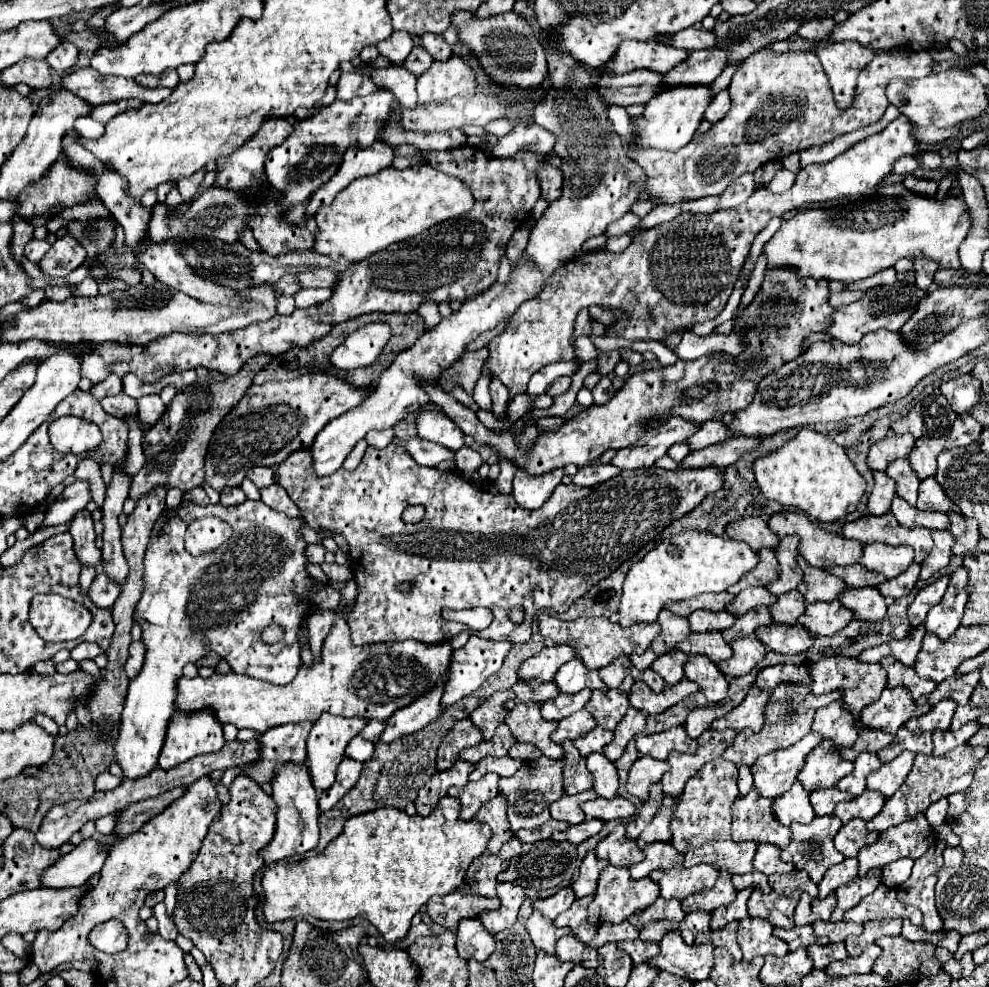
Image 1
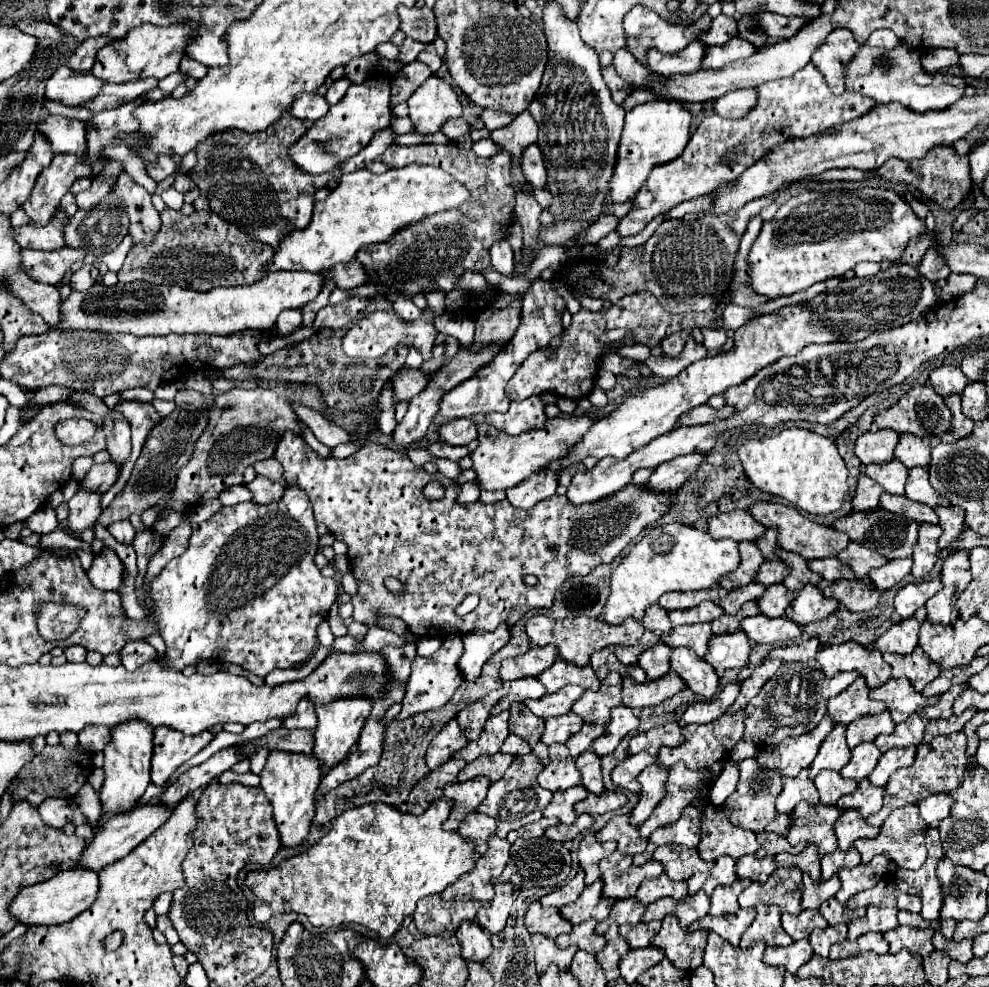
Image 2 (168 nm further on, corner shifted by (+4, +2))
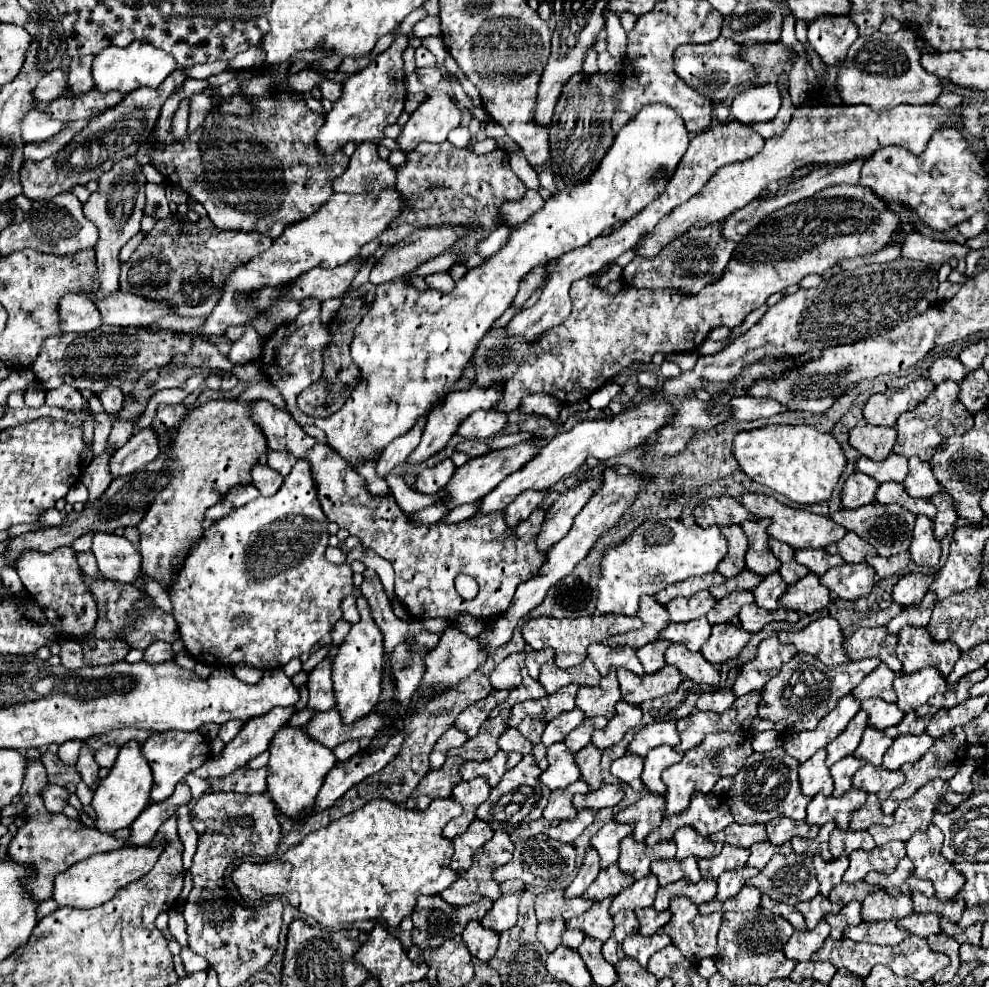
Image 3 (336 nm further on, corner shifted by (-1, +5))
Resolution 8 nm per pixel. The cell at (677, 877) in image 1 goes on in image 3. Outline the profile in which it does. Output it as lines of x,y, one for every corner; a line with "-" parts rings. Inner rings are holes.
691,827
677,829
673,841
677,845
677,855
675,855
677,861
683,861
689,855
703,859
703,857
715,857
721,853
721,845
715,845
709,839
697,835
695,829
691,829

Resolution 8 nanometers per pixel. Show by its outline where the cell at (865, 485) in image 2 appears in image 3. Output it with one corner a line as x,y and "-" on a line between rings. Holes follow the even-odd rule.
855,471
843,487
843,507
845,509
857,509
863,505
869,505
875,501
875,491
879,489
879,483
859,471

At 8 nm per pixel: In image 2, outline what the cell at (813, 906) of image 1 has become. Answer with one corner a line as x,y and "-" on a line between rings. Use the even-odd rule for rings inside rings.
804,874
804,892
802,892
802,908
820,908
822,900
834,896
840,888
840,878
834,874
830,880
814,882
808,874

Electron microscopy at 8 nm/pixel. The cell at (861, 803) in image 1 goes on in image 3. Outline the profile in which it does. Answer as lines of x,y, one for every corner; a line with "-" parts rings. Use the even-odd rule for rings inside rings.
865,765
853,775
853,787
863,789
865,793
875,793
881,803
903,781
905,777
901,771
887,771
883,767
873,767
873,765

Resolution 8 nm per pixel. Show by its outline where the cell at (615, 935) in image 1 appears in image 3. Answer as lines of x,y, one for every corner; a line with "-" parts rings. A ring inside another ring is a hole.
647,875
639,881
635,881
633,885
629,885
627,889
619,891
619,895
613,899
611,903
611,915
623,911
623,909
647,909
653,905
655,901
655,893
657,893
659,885
657,879
653,875

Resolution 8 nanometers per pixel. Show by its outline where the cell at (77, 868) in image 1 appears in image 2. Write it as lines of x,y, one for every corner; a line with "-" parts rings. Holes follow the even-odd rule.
152,800
152,802
148,802
144,806
138,806
130,812
126,812
126,814
118,814
118,816
112,816
110,820
106,820
106,822
102,822
100,832
90,840
88,848
84,850
80,866
98,872
108,864
118,862
120,858
126,856
126,852
130,852
130,848
136,848
142,840
146,840
154,832
154,828
160,828
170,818
170,812
172,812
170,806
166,808
158,800

